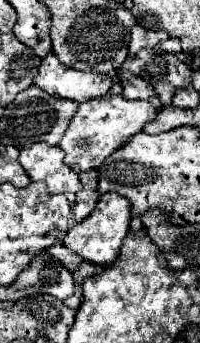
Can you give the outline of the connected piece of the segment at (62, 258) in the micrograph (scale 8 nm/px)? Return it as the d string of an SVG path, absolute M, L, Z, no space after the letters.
M55 244L55 246L51 246L49 250L43 250L41 254L51 254L51 256L55 256L69 272L75 272L77 266L83 262L81 256L77 256L75 252L71 252L71 250L69 250L67 246L63 246L63 244Z

